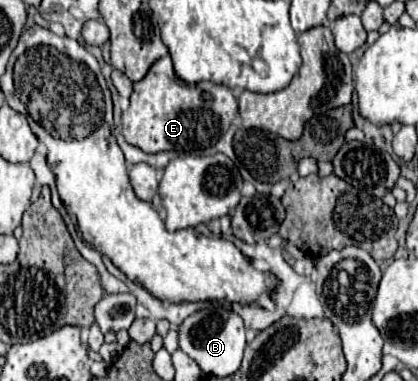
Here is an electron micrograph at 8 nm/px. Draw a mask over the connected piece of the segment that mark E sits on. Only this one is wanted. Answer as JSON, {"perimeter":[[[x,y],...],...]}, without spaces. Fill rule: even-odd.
{"perimeter":[[[166,55],[150,67],[150,73],[146,73],[142,81],[134,83],[130,107],[122,113],[122,135],[130,145],[140,147],[144,153],[194,153],[212,147],[228,131],[236,113],[238,103],[228,87],[210,81],[202,81],[200,85],[184,83],[174,75],[170,55]]]}

